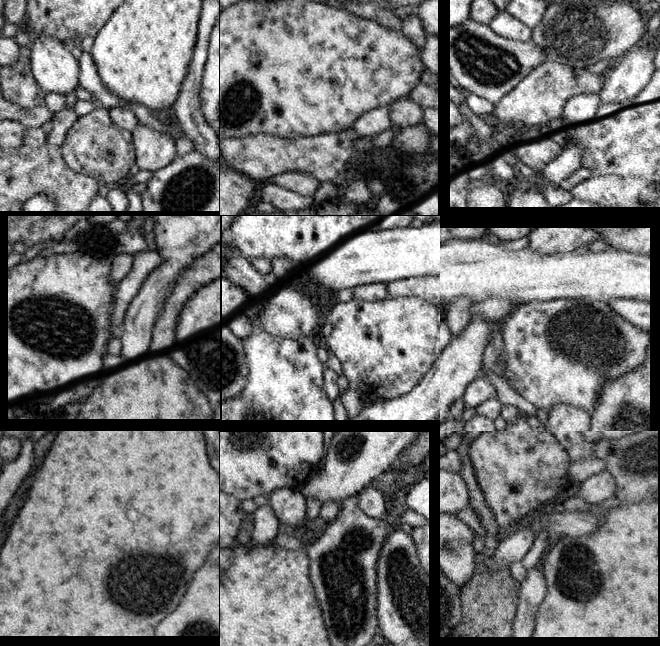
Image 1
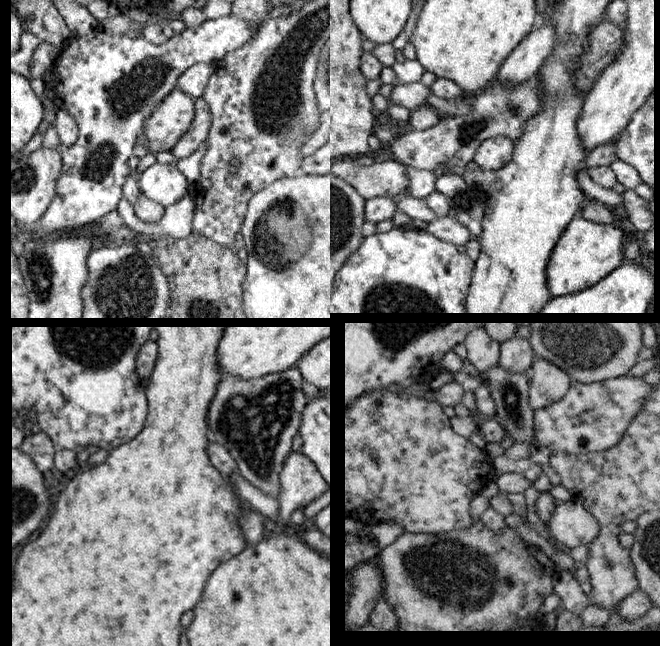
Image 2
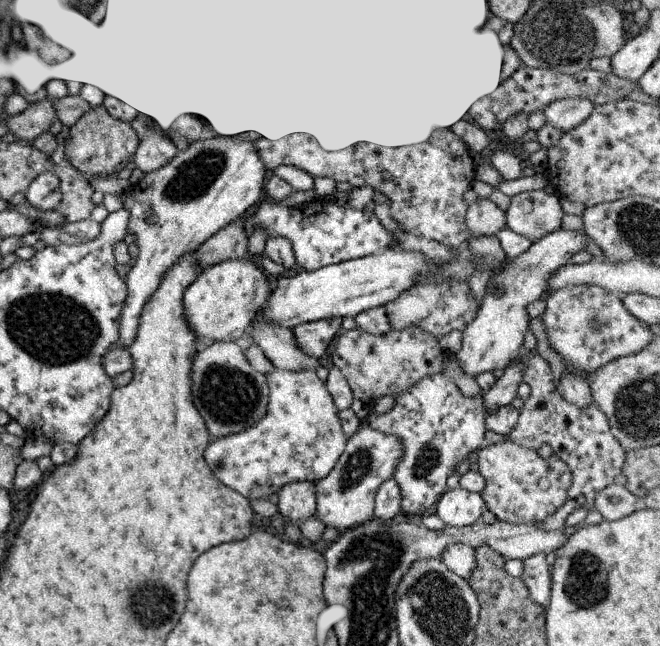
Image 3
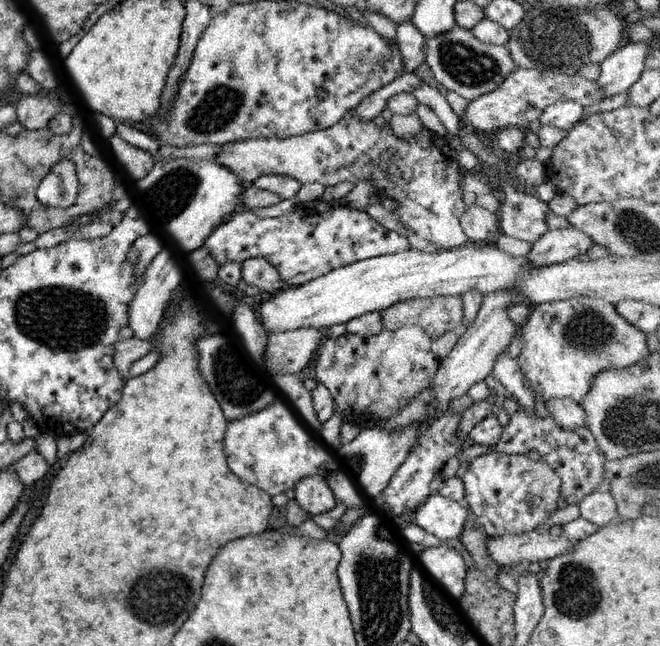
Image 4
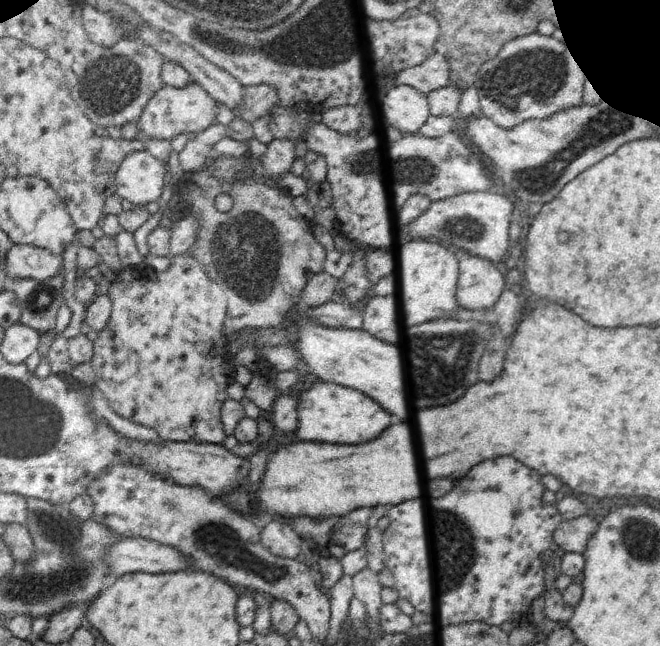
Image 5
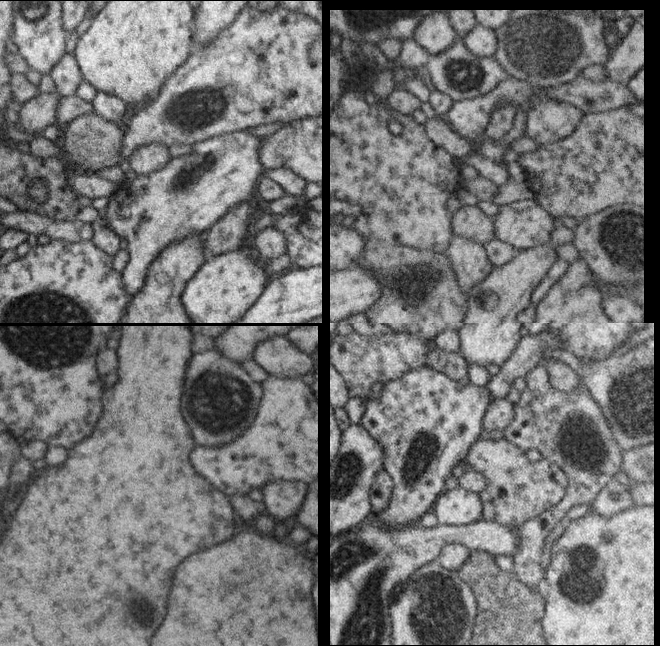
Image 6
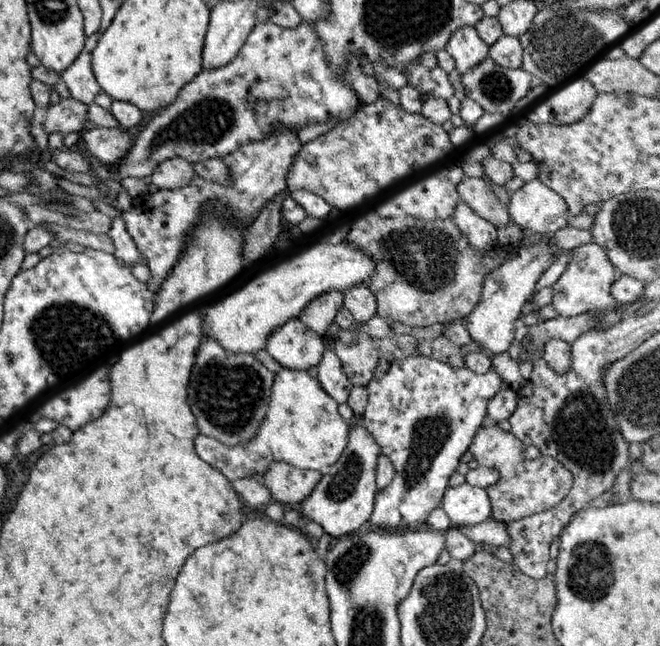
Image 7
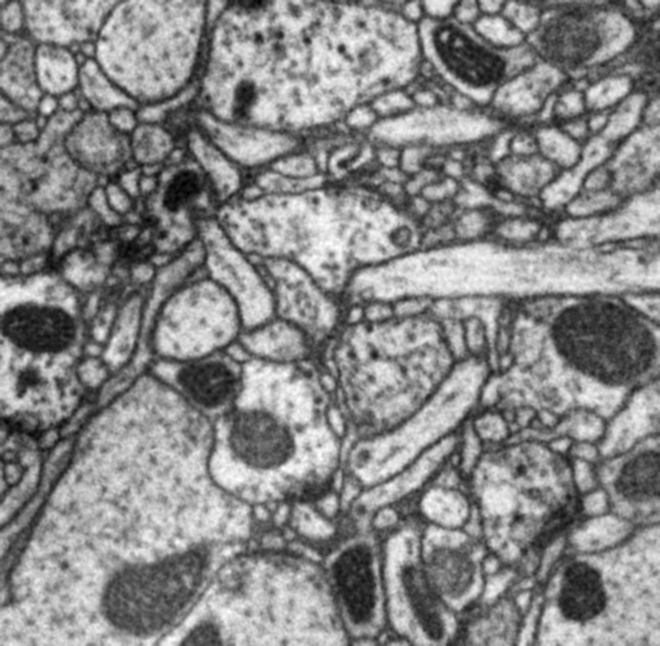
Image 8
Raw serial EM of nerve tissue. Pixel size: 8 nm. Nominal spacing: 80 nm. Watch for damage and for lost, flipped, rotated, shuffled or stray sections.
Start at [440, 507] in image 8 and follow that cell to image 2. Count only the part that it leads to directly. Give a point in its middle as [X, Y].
[163, 184]

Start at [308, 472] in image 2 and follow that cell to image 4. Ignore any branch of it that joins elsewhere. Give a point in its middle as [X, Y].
[313, 493]

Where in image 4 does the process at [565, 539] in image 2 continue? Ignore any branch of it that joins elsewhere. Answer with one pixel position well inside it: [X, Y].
[521, 215]

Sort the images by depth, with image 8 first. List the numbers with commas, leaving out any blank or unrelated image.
8, 1, 4, 3, 6, 7, 5, 2

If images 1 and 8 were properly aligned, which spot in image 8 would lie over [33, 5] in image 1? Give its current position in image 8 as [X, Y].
[32, 3]

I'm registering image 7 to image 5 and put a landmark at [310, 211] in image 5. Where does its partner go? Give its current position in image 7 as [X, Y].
[437, 332]

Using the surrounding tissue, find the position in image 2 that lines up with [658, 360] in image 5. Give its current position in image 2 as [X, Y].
[152, 604]

